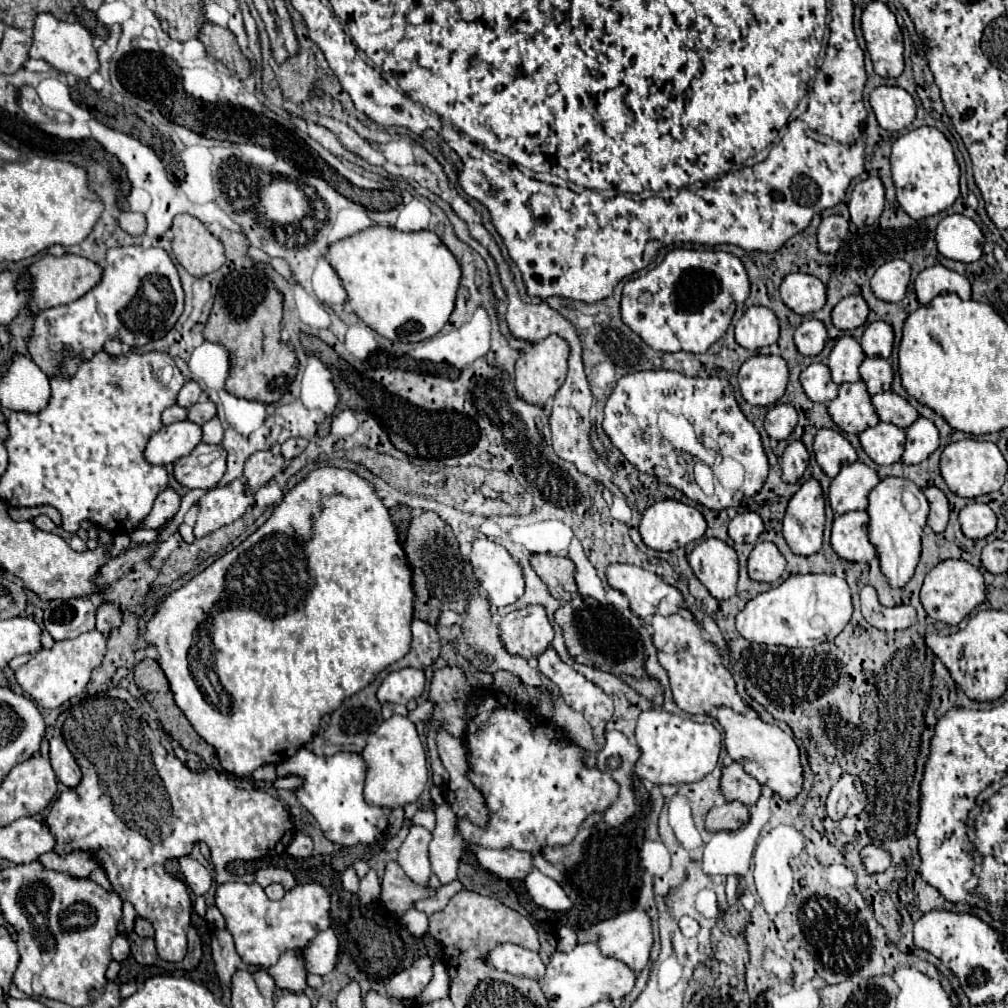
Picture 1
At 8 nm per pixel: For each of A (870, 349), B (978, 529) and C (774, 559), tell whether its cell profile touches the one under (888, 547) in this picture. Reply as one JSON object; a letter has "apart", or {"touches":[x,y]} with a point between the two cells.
{"A":"apart","B":"apart","C":"apart"}

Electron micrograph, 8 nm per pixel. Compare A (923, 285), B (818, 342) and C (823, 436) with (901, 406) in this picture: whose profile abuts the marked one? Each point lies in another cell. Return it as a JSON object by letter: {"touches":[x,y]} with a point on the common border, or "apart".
{"A":"apart","B":"apart","C":"apart"}

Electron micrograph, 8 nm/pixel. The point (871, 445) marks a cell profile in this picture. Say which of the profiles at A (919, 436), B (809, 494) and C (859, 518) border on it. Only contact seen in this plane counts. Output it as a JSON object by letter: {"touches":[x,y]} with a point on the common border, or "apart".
{"A":{"touches":[904,445]},"B":"apart","C":"apart"}

